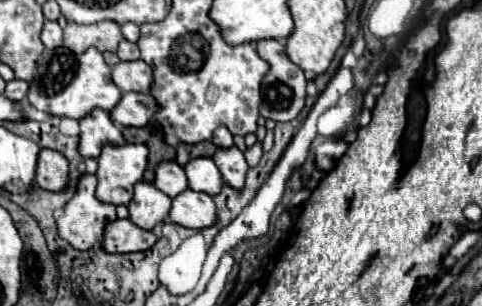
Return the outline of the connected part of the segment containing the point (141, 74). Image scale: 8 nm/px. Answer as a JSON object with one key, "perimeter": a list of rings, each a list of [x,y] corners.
{"perimeter":[[[143,60],[133,62],[119,62],[113,66],[113,82],[123,92],[141,92],[147,94],[151,88],[151,66],[147,66]]]}

